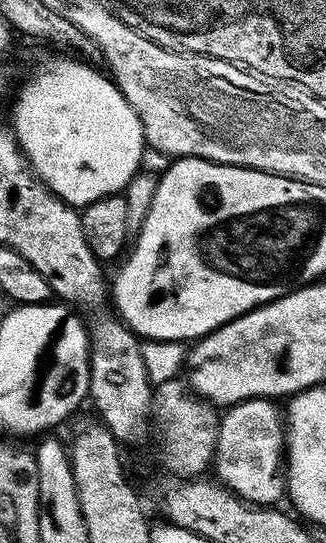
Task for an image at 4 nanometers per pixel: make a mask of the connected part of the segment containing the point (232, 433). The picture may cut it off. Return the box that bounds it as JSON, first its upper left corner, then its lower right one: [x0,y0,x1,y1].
[213,399,285,506]

